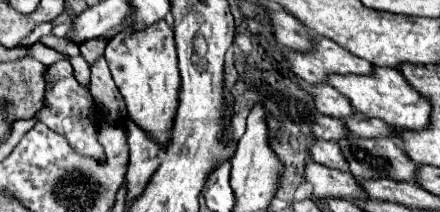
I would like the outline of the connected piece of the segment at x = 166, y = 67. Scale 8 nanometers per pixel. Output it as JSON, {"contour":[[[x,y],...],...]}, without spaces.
{"contour":[[[158,20],[156,24],[140,30],[120,32],[106,44],[104,58],[120,94],[126,100],[130,118],[164,144],[176,114],[176,88],[180,86],[172,26],[166,20]]]}

